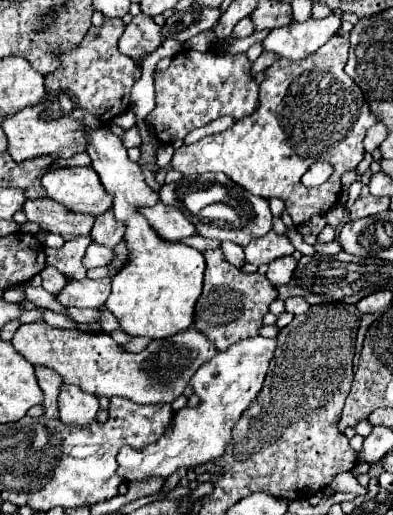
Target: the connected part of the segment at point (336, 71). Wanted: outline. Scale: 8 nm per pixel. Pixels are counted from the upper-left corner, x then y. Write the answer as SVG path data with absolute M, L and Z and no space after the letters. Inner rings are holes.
M336 35L300 61L278 59L266 69L266 79L260 85L258 111L218 135L176 149L172 157L174 169L184 175L222 171L252 195L266 199L278 197L284 201L294 225L328 213L338 203L342 173L358 167L364 157L364 135L376 123L376 115L368 109L364 93L344 73L348 49L350 41ZM318 159L332 163L334 175L324 187L308 189L300 183L300 177Z

